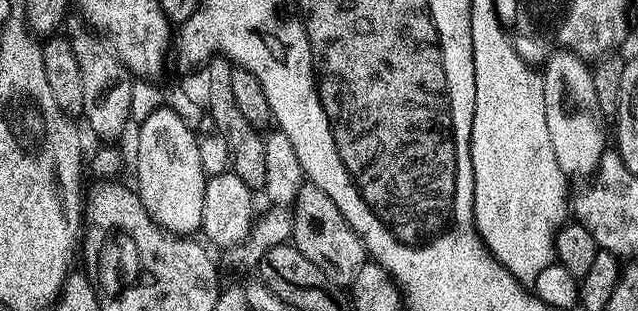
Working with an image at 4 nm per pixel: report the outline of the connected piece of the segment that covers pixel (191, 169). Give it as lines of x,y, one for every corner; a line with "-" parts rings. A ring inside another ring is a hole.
159,109
150,119
139,122
136,133
136,185
134,192
144,204
146,211
169,233
195,234
202,226
202,203
204,202
204,161
200,158
197,134
173,109

